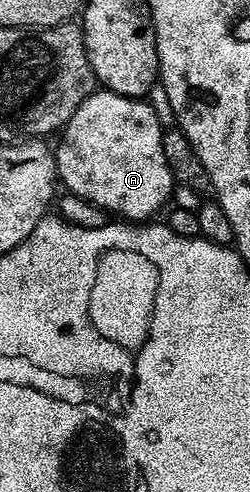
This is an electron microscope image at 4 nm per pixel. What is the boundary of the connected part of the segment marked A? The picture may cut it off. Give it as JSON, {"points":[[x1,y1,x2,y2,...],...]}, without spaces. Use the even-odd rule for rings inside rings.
{"points":[[105,88,95,89,93,94,84,99,80,104,80,108,76,108,76,112,67,120,64,129,61,131,62,143,56,146,56,161,58,164,58,176,61,185,66,185,65,189,69,193,74,194,78,198,88,200,94,206,106,211,107,215,114,216,119,214,119,219,125,220,130,224,142,224,145,218,150,218,158,209,161,208,165,202,171,197,172,191,176,185,174,181,174,174,168,168,168,160,164,160,164,144,162,143,162,136,164,128,160,124,160,120,156,116,156,112,150,107,149,101,139,100,136,98,125,98,119,94,114,94,111,90]]}

